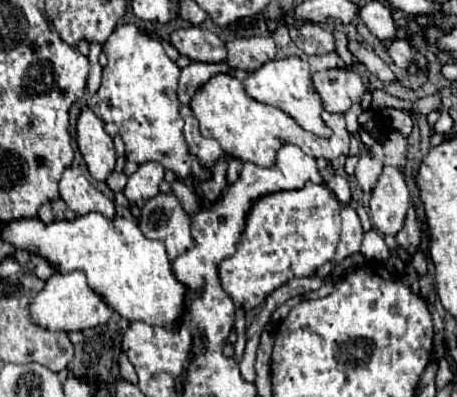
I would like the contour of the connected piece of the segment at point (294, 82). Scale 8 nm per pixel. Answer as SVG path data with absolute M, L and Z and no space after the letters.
M289 57L289 59L267 61L261 69L249 73L243 83L245 83L247 95L253 97L255 101L283 109L303 129L307 129L307 131L311 131L315 135L323 135L323 137L329 137L331 135L331 129L325 127L323 121L321 121L323 103L321 103L321 97L311 89L311 71L309 71L309 65L303 59Z

